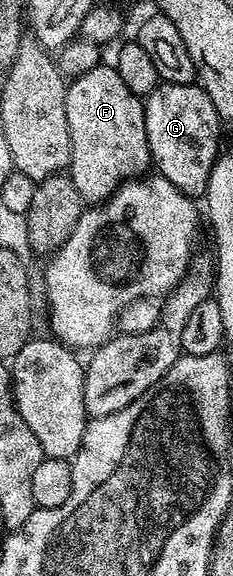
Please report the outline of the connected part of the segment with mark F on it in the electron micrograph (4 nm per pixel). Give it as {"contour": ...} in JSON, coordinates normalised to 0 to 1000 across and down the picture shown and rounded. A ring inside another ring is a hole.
{"contour":[[[433,111],[386,118],[369,132],[305,137],[279,160],[279,191],[309,259],[300,307],[365,352],[425,354],[476,344],[536,316],[597,311],[639,300],[657,280],[627,236],[618,179],[605,165],[541,153],[541,144],[524,141],[524,132],[506,132],[494,113]]]}

